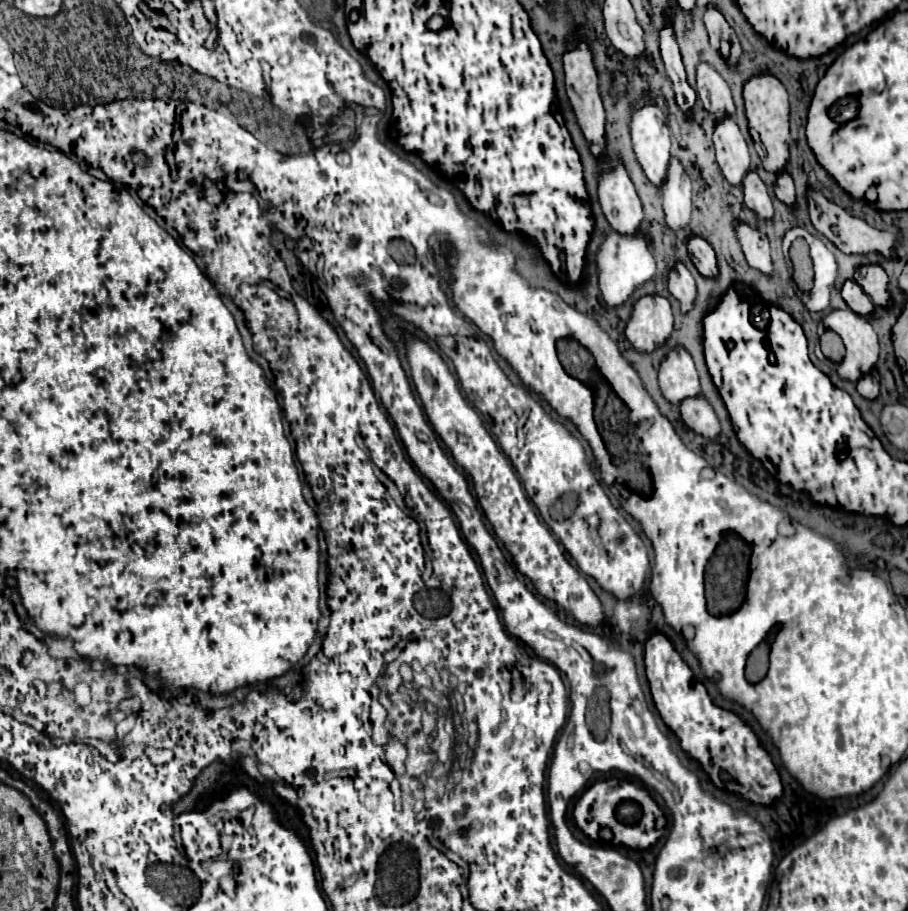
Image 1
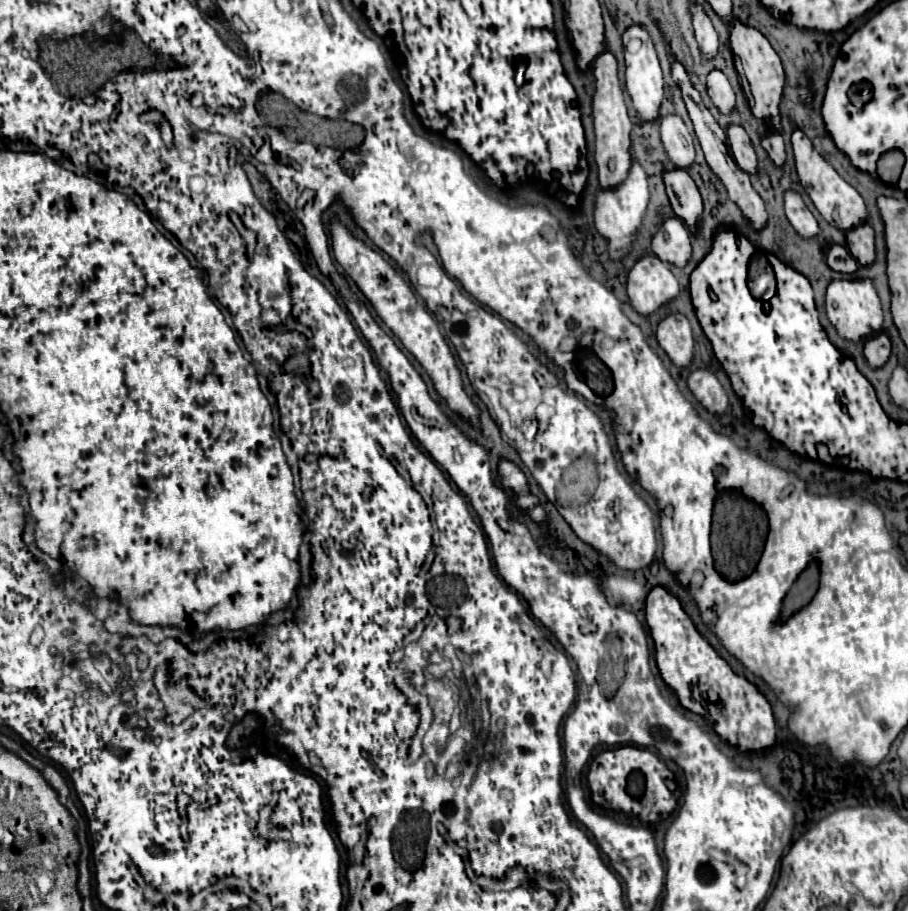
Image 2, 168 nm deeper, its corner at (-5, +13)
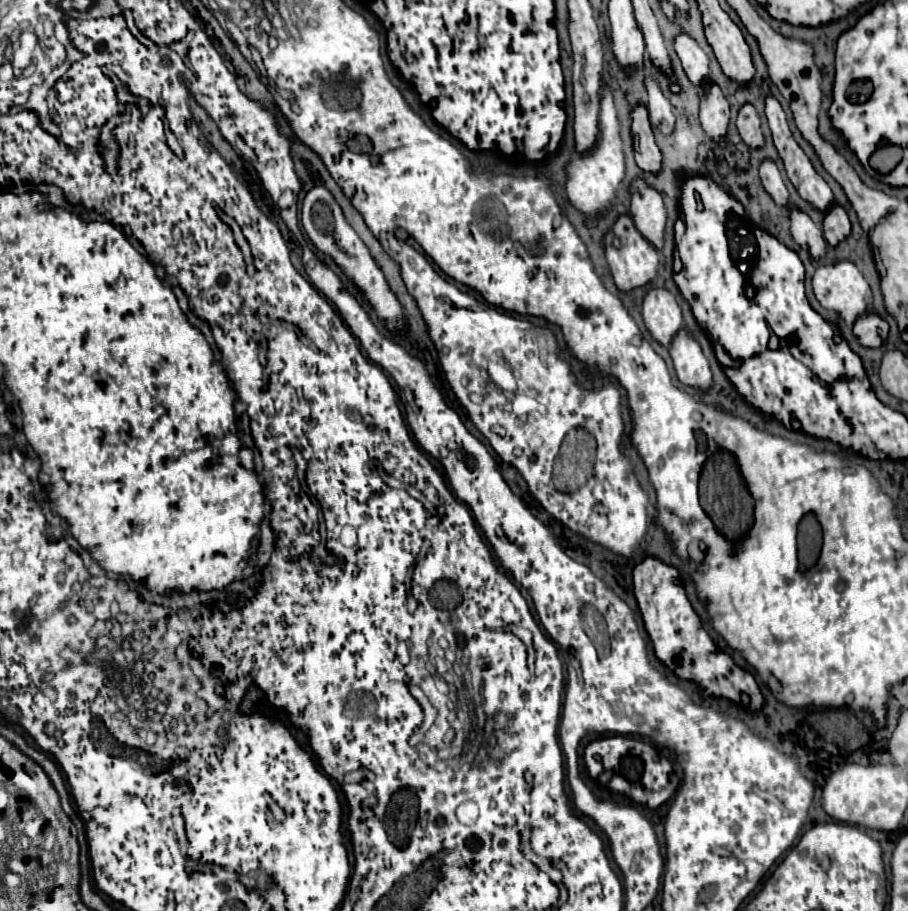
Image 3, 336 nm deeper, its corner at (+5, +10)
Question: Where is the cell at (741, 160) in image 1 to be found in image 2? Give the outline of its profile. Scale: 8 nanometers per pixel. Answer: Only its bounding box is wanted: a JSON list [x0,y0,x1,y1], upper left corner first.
[707,70,735,114]

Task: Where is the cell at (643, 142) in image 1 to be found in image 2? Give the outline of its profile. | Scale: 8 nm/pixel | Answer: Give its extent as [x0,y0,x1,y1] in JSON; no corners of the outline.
[623,26,665,122]

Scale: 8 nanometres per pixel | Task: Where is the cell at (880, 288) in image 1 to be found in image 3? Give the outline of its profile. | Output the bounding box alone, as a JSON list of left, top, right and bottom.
[823,203,851,245]

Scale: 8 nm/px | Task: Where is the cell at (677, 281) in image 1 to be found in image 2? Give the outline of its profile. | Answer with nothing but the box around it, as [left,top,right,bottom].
[651,218,693,268]

